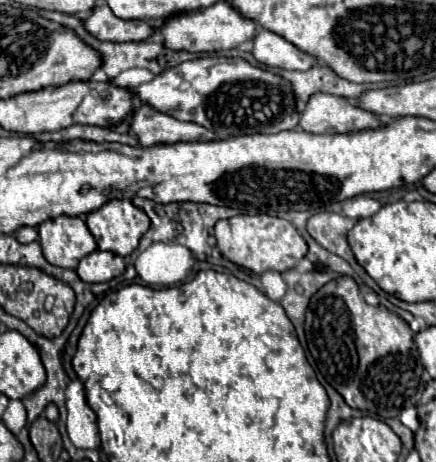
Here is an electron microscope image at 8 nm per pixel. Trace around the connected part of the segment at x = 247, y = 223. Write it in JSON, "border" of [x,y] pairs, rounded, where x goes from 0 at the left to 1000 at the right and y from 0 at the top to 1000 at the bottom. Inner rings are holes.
{"border":[[[610,461],[596,465],[541,465],[528,474],[505,474],[491,487],[491,509],[495,509],[495,530],[505,548],[528,561],[532,569],[573,582],[583,591],[606,591],[606,587],[661,587],[674,582],[688,561],[706,548],[702,522],[688,513],[679,491],[661,483],[656,474],[624,470]]]}

